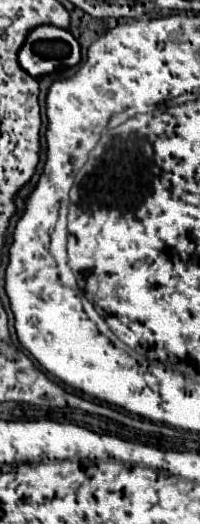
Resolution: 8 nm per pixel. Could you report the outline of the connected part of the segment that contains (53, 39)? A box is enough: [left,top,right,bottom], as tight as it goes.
[19,24,79,78]

